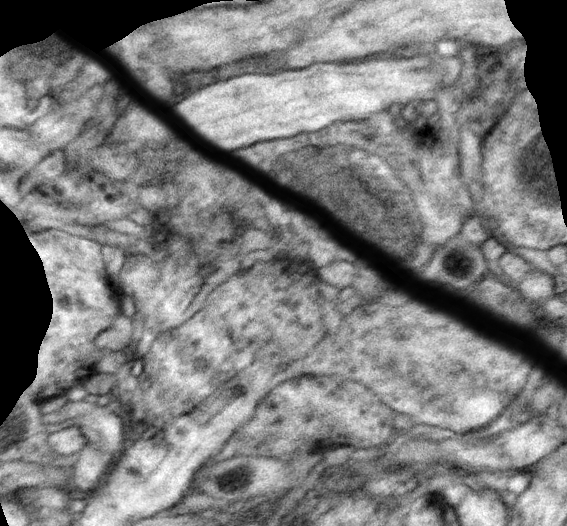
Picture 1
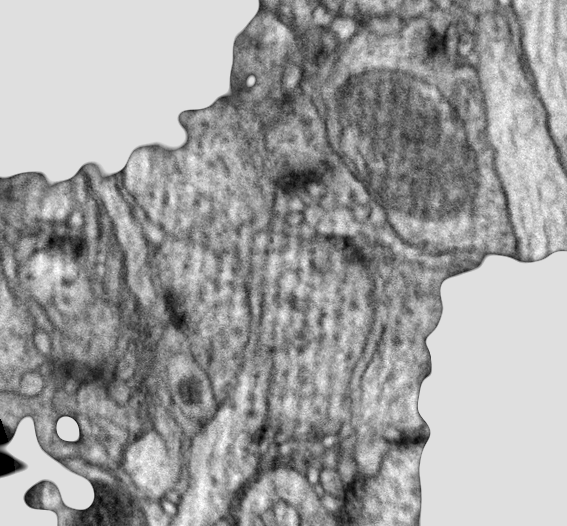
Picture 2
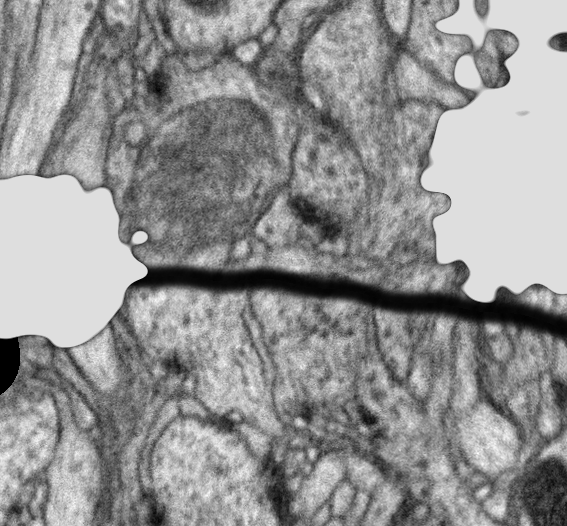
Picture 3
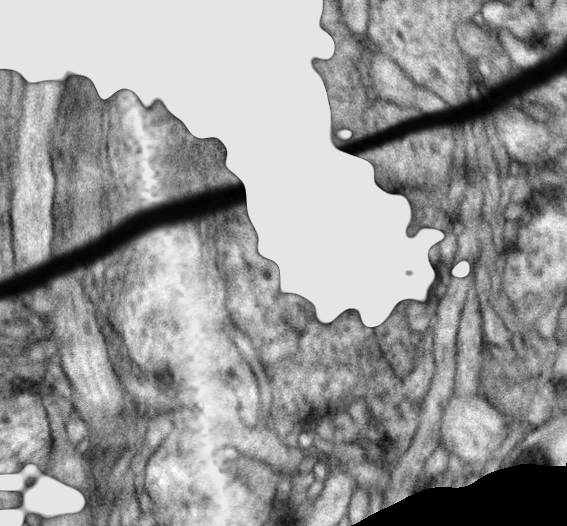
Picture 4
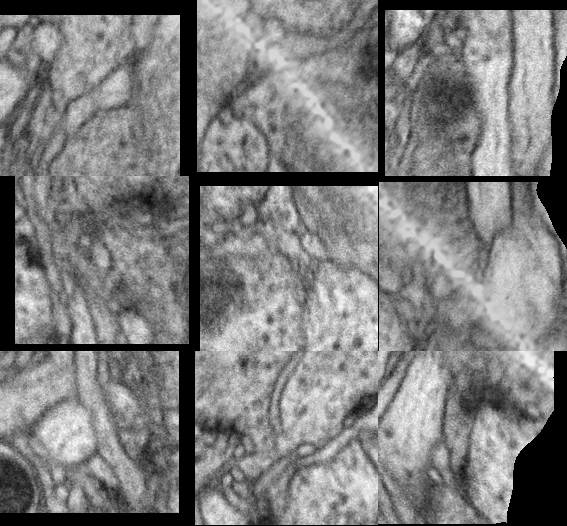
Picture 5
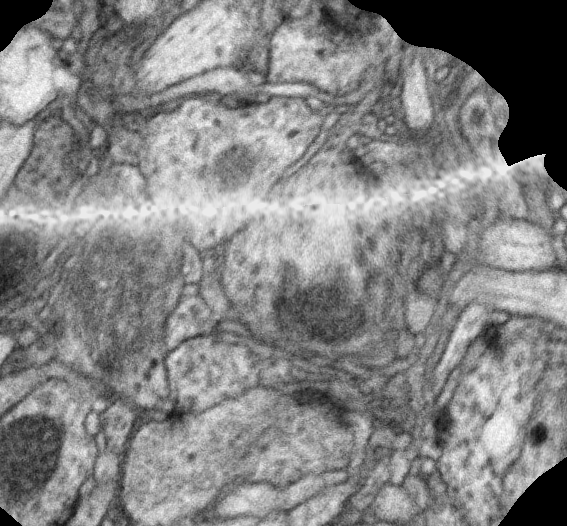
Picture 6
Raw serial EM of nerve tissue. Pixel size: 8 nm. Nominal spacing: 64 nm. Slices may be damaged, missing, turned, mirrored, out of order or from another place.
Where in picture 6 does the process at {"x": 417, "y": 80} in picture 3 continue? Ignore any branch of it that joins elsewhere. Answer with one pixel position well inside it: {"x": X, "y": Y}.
{"x": 255, "y": 498}

